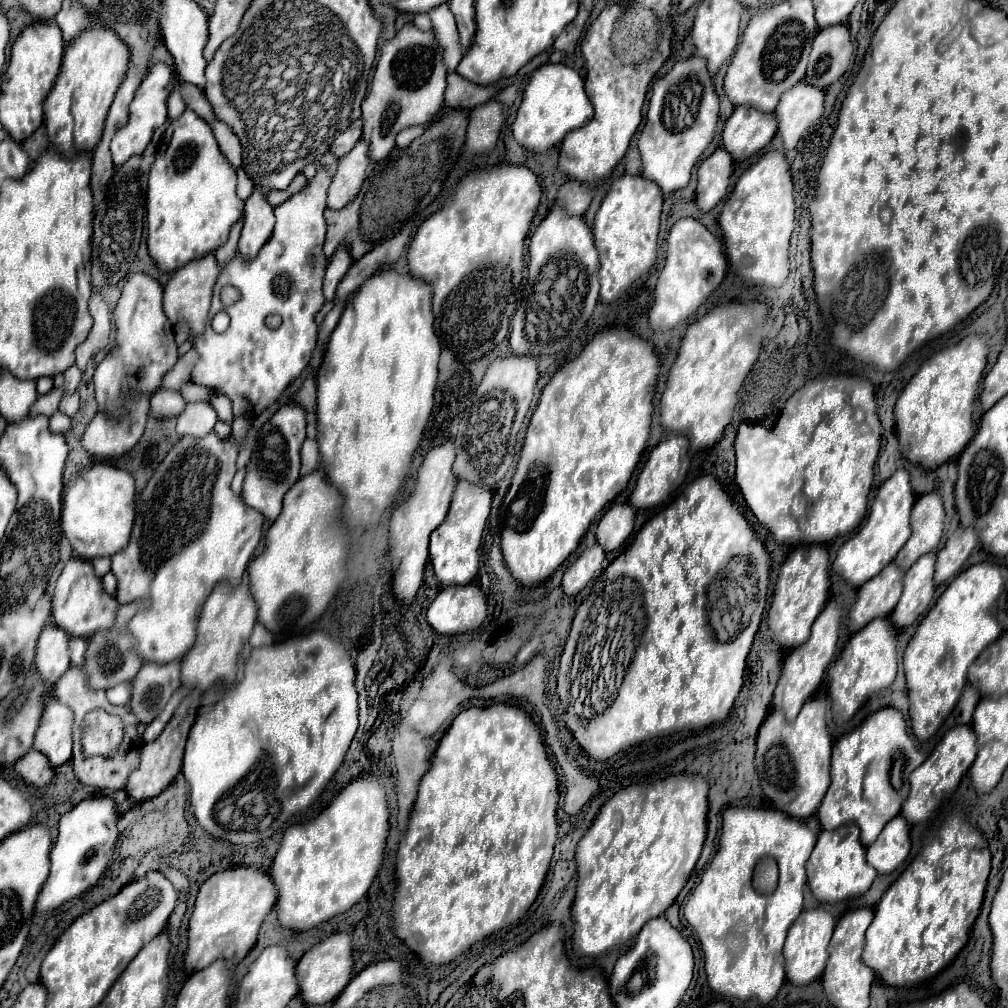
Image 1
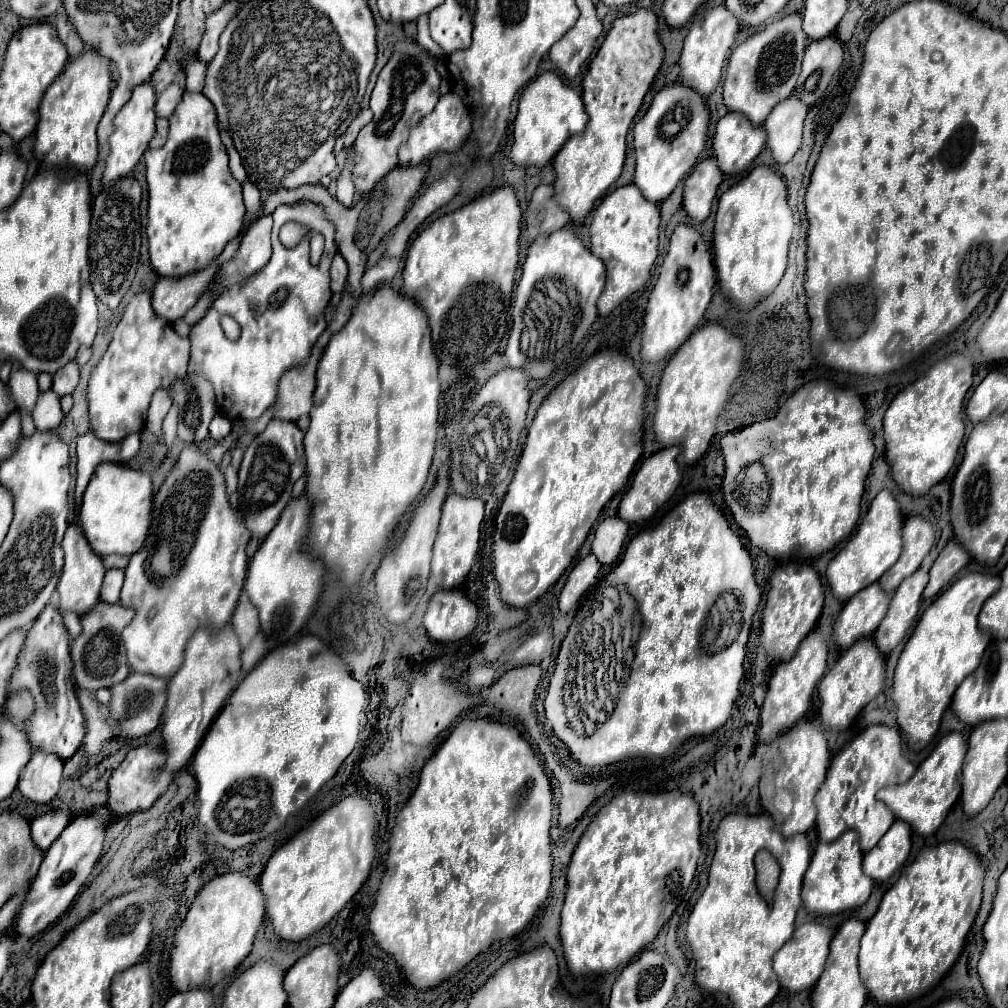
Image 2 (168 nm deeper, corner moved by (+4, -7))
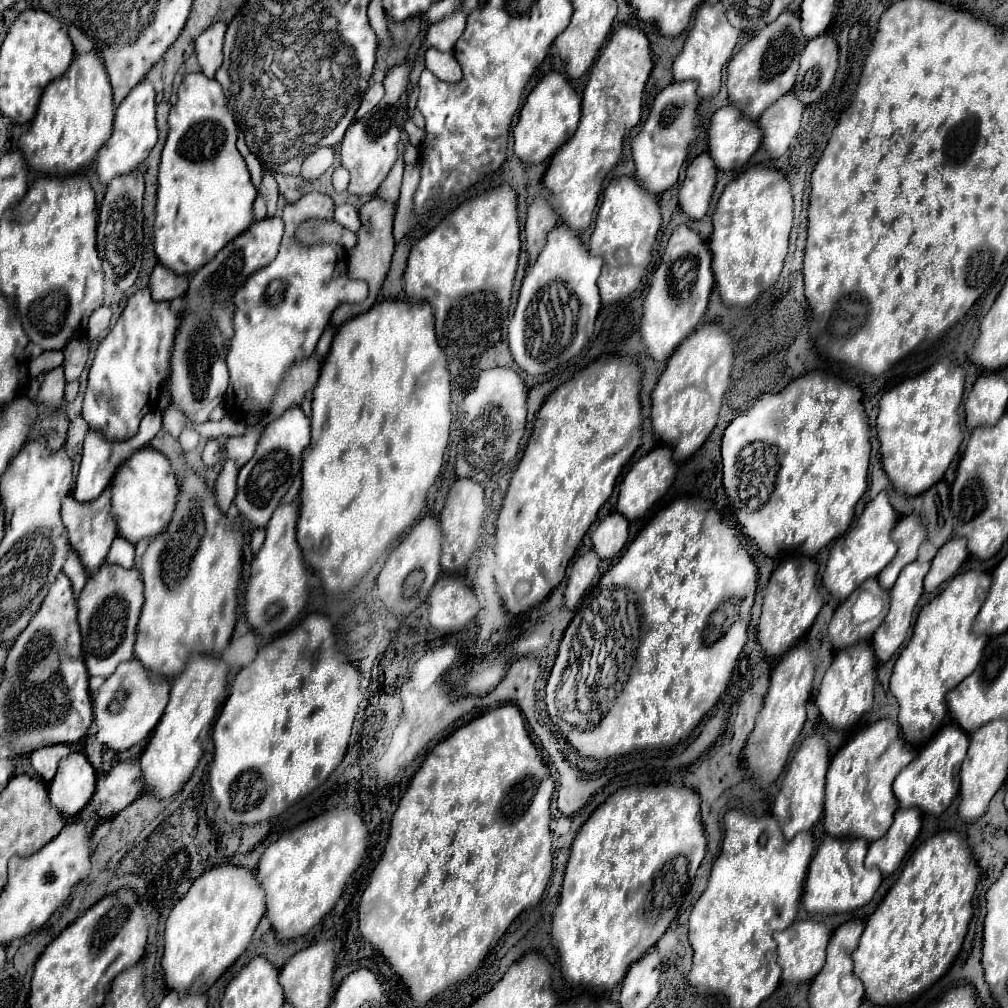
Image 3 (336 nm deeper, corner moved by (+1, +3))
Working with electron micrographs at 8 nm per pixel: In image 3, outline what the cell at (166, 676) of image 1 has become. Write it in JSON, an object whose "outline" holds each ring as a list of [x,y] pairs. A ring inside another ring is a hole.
{"outline":[[[127,661],[105,679],[95,695],[95,723],[99,727],[97,741],[113,751],[125,751],[143,741],[159,723],[169,699],[169,681],[149,677],[149,671],[137,661]]]}

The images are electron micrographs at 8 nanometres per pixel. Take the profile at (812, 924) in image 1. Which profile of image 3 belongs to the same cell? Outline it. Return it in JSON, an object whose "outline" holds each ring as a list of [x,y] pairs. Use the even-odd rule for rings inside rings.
{"outline":[[[807,919],[807,921],[797,921],[793,923],[789,929],[775,933],[775,941],[777,941],[777,963],[783,969],[781,979],[789,981],[789,983],[807,983],[811,981],[821,967],[825,965],[825,947],[829,943],[831,931],[825,927],[823,921],[815,921],[815,919]]]}

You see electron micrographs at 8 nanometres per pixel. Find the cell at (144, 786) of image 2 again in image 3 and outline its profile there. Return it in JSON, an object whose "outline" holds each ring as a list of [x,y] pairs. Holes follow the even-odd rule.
{"outline":[[[129,759],[115,765],[107,775],[97,779],[93,805],[99,817],[109,819],[141,797],[145,785],[141,781],[139,759]]]}

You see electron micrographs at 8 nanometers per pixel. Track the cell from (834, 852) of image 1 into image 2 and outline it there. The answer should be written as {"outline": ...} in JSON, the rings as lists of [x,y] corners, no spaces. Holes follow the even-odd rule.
{"outline":[[[844,831],[832,843],[818,843],[812,863],[804,875],[802,903],[810,913],[818,915],[836,915],[864,905],[872,893],[874,881],[862,871],[862,857],[856,831]]]}

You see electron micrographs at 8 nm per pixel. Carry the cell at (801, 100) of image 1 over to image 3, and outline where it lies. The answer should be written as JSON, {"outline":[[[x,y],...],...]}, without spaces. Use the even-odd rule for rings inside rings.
{"outline":[[[785,93],[767,111],[763,111],[759,119],[763,129],[763,147],[773,157],[781,157],[791,147],[791,141],[799,133],[803,111],[805,105],[793,93]]]}

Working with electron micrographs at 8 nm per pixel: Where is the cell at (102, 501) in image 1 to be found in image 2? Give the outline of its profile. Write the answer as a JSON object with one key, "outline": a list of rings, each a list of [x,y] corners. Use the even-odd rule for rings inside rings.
{"outline":[[[102,463],[94,471],[80,509],[80,527],[98,555],[132,555],[140,551],[148,537],[148,519],[152,519],[152,477],[146,471],[136,471],[126,465]]]}

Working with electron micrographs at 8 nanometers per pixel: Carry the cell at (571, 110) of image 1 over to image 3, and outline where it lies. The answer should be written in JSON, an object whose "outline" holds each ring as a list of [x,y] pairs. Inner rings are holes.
{"outline":[[[547,73],[535,89],[527,95],[519,113],[517,127],[513,131],[513,151],[525,163],[543,163],[549,159],[577,129],[581,119],[581,97],[569,85],[569,81],[557,73]]]}

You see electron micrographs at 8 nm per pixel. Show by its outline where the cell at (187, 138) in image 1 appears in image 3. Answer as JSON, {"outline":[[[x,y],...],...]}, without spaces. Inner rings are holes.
{"outline":[[[203,73],[185,75],[177,87],[177,103],[169,113],[169,135],[159,163],[153,239],[159,261],[173,273],[187,275],[201,269],[253,221],[251,205],[257,189],[251,183],[245,159],[237,151],[235,141],[237,125],[227,111],[221,85]]]}

